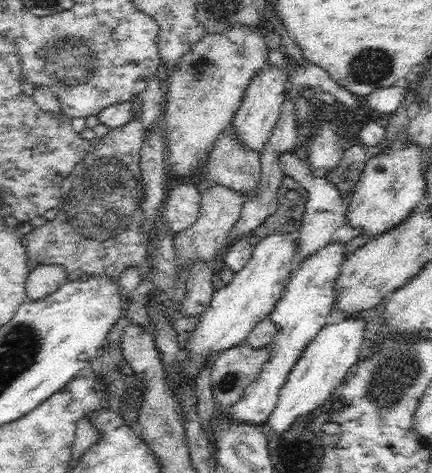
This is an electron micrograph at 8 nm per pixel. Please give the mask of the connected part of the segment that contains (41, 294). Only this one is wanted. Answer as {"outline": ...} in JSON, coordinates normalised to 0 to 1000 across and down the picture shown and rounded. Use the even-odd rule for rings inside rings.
{"outline":[[[88,558],[65,577],[58,615],[65,634],[97,634],[130,617],[155,594],[155,575],[141,558]]]}

